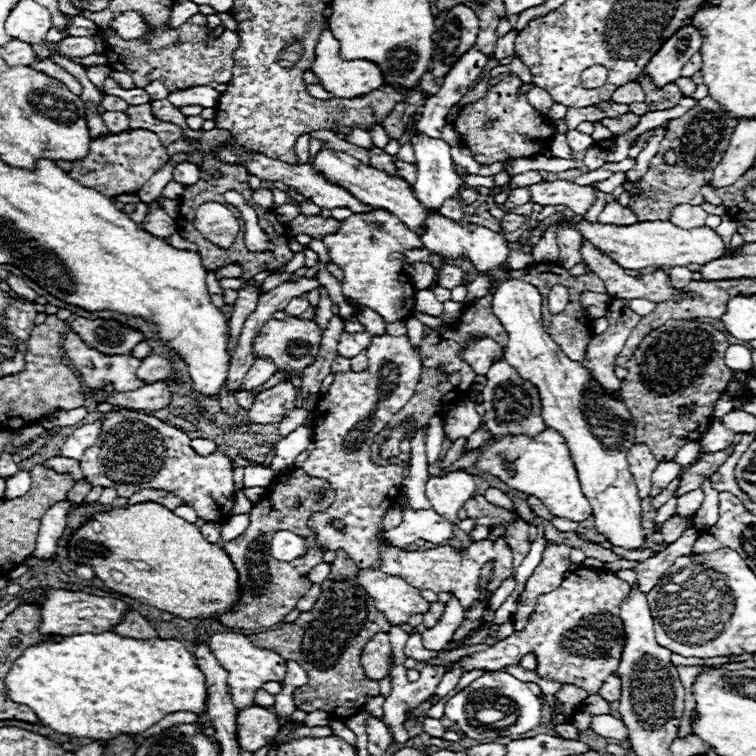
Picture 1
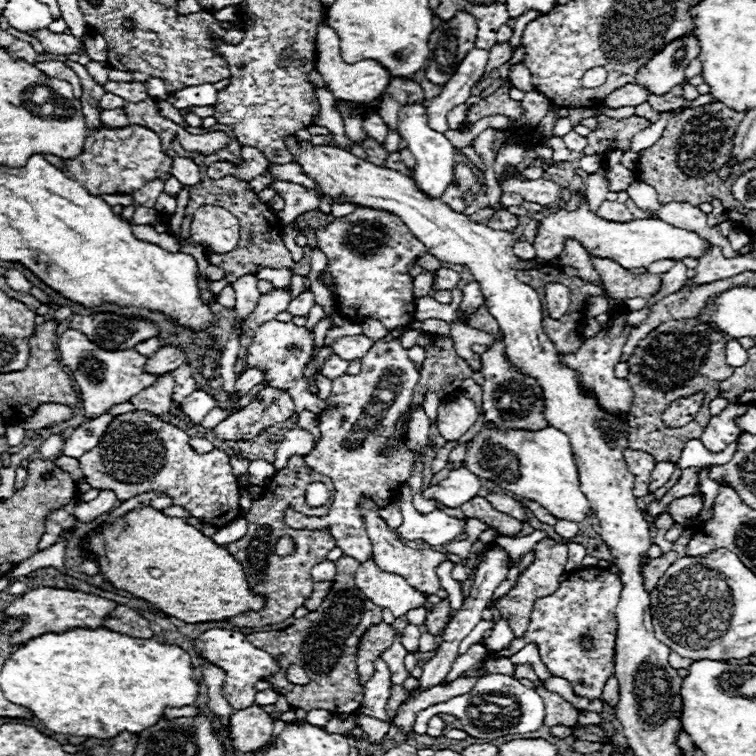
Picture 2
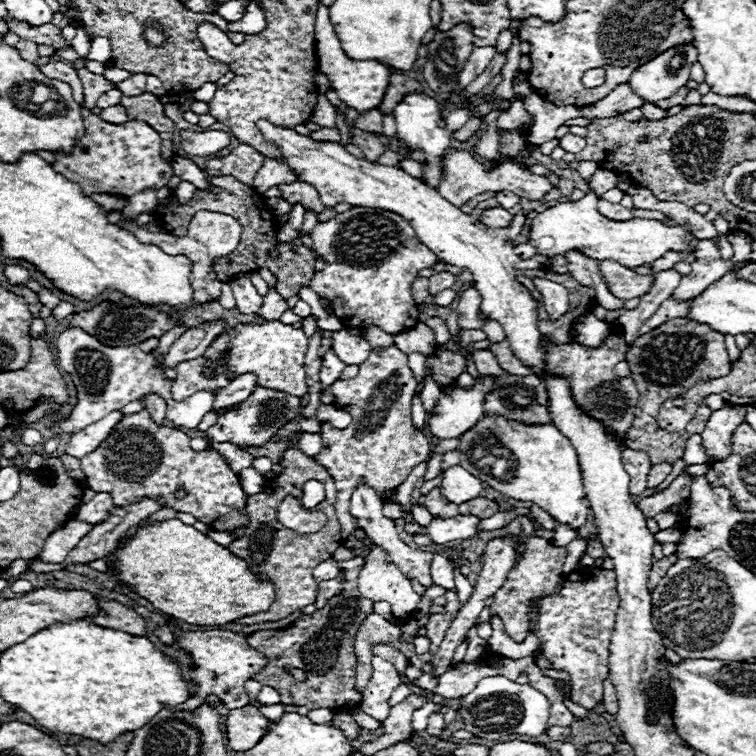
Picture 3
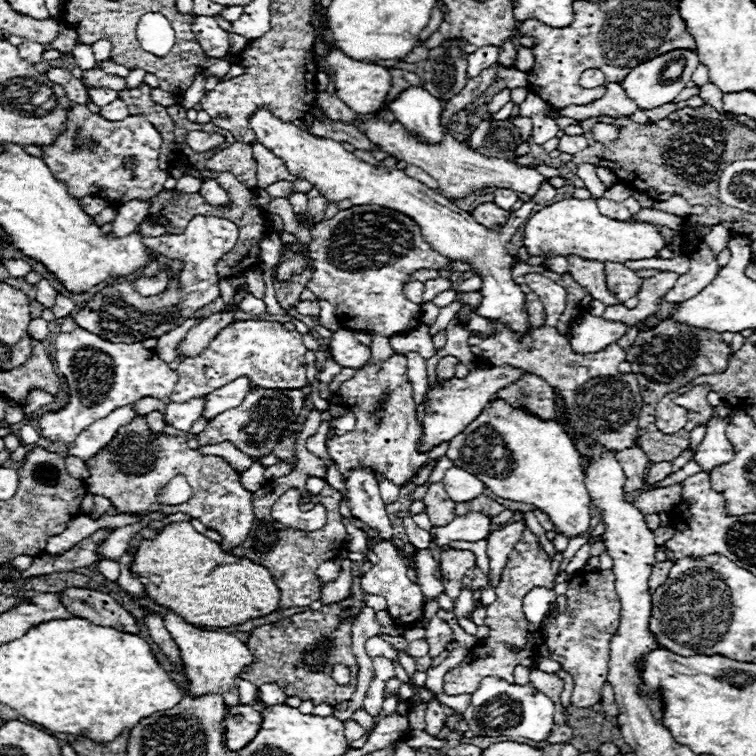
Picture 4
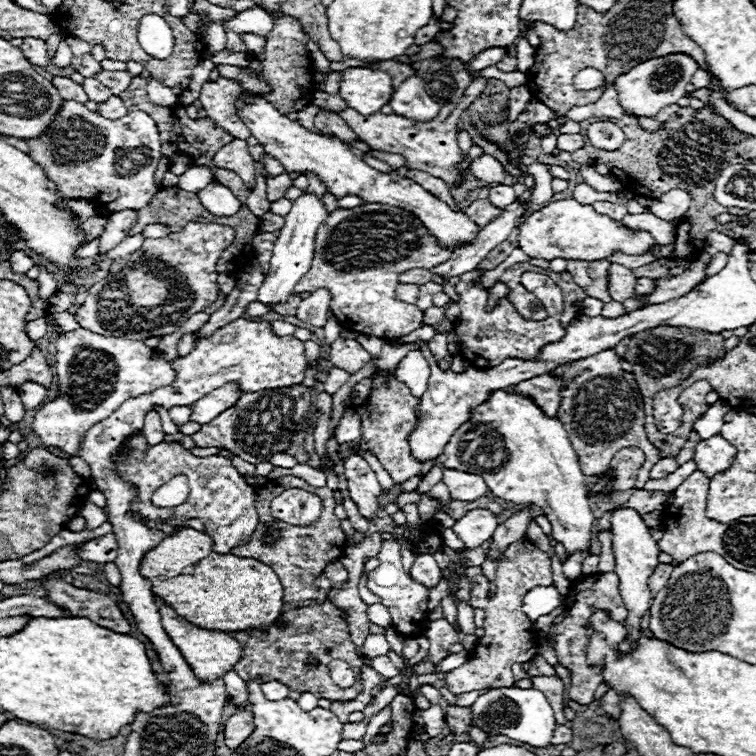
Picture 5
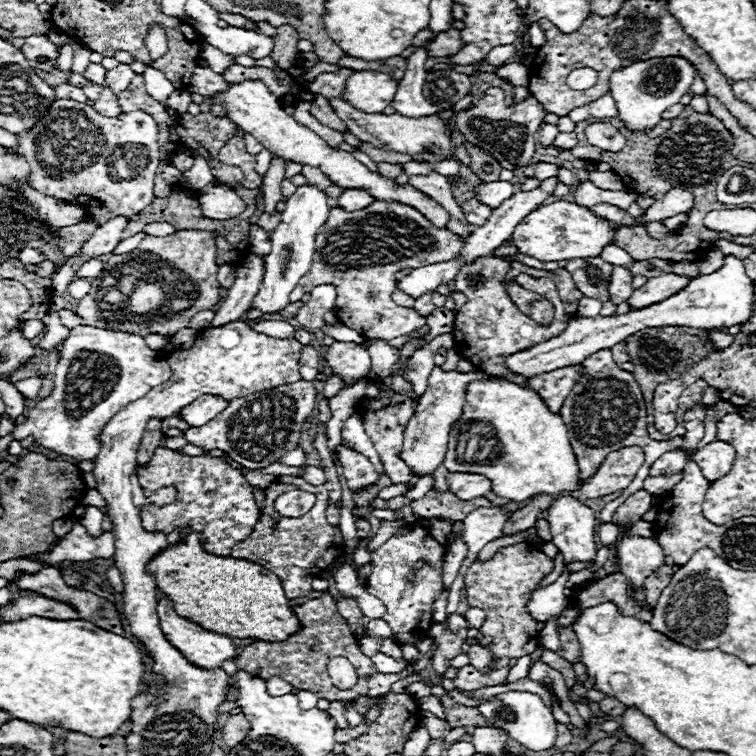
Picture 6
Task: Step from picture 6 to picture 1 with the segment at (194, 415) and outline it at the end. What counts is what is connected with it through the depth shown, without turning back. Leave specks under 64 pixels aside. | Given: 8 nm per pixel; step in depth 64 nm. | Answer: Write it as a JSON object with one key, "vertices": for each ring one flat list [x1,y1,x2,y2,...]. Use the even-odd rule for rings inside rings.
{"vertices":[[254,360,252,368,246,372,246,376,242,380,242,390,252,390,252,388,260,386,268,378,272,378,274,372,276,372,276,366,270,360]]}

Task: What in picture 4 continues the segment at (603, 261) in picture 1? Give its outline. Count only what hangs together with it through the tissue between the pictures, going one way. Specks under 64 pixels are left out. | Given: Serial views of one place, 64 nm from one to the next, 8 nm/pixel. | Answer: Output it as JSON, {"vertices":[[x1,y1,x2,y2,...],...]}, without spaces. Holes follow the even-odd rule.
{"vertices":[[606,262,606,284,608,284,608,290,616,296,616,300,626,302,628,298,636,296,640,282,642,278,634,270,626,268,624,264]]}

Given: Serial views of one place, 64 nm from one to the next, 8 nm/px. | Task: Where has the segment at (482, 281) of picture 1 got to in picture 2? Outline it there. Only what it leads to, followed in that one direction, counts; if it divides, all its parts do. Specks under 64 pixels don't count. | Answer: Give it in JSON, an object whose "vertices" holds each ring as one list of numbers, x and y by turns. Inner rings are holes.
{"vertices":[[470,282,462,288,462,302,460,302,460,310,462,310,462,316,460,320,466,324,468,322,468,316,480,308,480,304,484,304,484,296,480,292,480,286,476,282]]}

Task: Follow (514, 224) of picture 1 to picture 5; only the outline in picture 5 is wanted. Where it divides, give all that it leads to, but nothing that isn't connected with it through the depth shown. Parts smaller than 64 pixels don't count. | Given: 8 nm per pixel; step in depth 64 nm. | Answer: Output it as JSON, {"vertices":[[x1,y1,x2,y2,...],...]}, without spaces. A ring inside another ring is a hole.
{"vertices":[[474,200,468,208,464,208,464,214,474,222,478,224,480,228,486,226,492,218,496,218,500,214,500,208,492,206,488,200]]}

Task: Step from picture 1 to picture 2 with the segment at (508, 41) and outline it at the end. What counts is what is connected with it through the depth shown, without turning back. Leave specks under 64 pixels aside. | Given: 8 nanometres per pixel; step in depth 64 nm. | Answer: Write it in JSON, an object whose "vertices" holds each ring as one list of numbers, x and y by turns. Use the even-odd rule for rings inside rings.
{"vertices":[[496,44,492,50,490,50,490,60,488,60,488,68,484,72,484,76,488,76,490,72,498,70,502,64,506,64,510,60,512,52,510,52,510,44]]}

